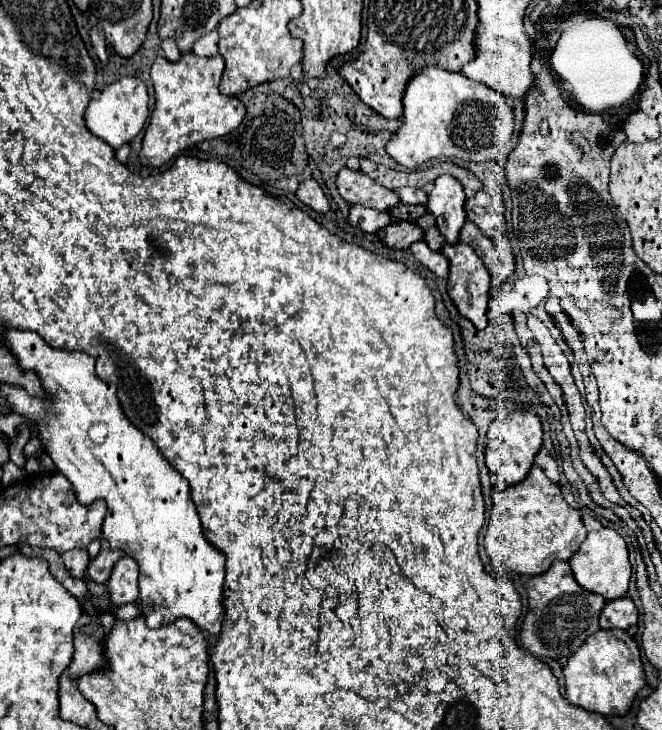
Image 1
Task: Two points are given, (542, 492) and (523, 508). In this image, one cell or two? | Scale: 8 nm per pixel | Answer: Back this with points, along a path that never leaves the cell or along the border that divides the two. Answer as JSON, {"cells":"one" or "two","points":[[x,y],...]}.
{"cells":"one","points":[[531,499]]}

